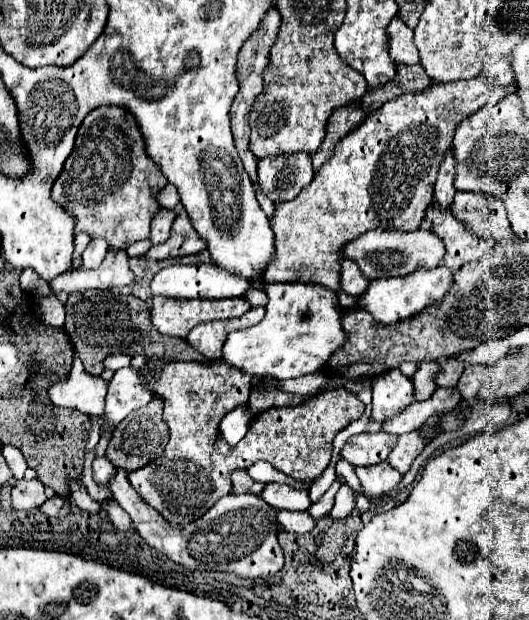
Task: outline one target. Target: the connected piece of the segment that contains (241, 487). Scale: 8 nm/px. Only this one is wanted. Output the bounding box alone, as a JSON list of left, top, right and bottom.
[233,471,263,495]

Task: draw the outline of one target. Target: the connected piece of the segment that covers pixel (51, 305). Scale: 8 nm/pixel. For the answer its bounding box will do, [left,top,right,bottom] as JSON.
[36,296,66,327]

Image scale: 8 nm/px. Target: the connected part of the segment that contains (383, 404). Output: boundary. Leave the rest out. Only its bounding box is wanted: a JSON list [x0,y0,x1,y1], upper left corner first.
[371,371,415,421]

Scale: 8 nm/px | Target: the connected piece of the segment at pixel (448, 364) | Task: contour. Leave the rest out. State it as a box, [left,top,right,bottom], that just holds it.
[433,355,467,387]

